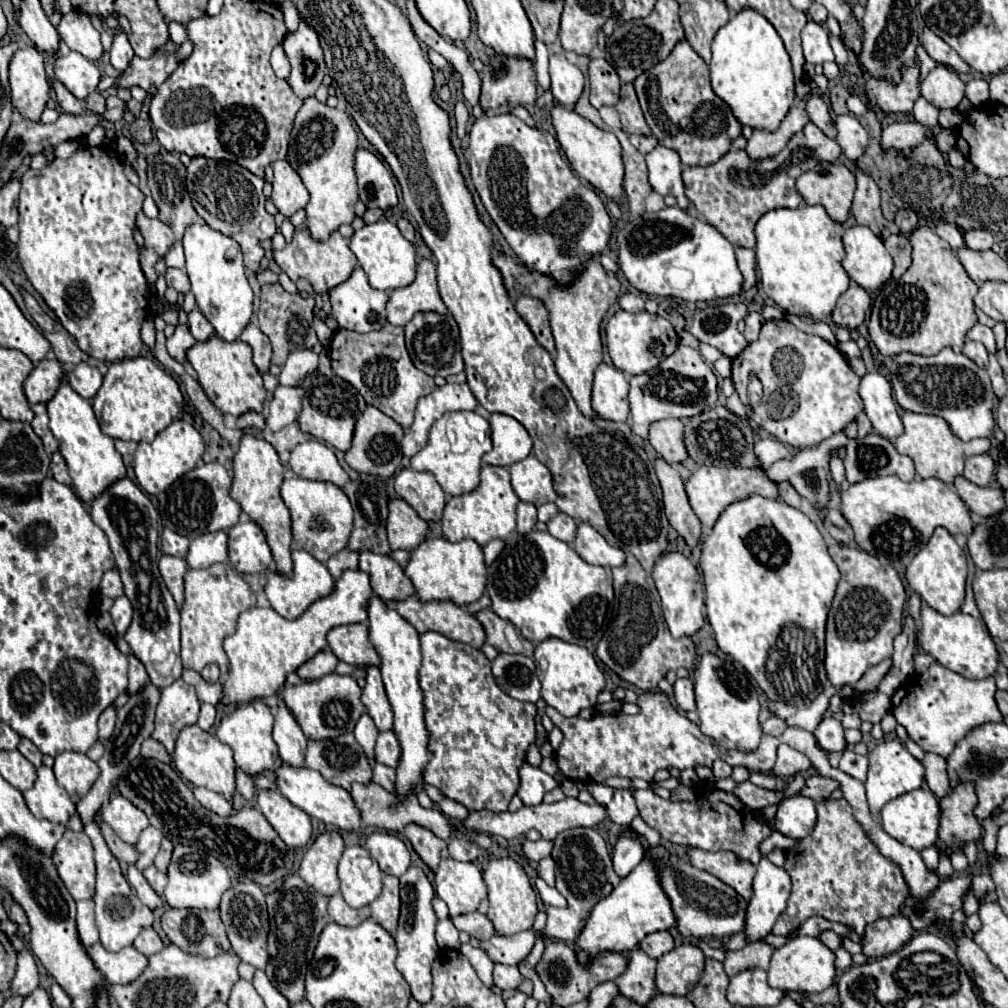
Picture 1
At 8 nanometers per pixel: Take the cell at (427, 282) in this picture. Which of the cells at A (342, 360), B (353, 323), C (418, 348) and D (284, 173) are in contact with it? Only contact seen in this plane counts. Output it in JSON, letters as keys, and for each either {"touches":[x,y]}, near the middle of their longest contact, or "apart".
{"A":{"touches":[395,324]},"B":{"touches":[386,305]},"C":{"touches":[424,311]},"D":"apart"}

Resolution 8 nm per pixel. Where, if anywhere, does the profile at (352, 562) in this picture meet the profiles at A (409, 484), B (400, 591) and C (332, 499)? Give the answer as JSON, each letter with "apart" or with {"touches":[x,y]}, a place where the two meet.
{"A":"apart","B":{"touches":[358,560]},"C":{"touches":[335,554]}}

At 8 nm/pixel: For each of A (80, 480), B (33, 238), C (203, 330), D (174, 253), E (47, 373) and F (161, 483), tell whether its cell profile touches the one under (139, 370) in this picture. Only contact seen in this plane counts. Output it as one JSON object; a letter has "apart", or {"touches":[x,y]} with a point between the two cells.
{"A":{"touches":[98,422]},"B":{"touches":[125,358]},"C":"apart","D":"apart","E":"apart","F":{"touches":[160,431]}}

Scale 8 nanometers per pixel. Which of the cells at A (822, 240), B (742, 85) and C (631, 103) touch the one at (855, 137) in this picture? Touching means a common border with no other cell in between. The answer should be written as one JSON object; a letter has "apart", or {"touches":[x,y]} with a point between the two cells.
{"A":"apart","B":"apart","C":"apart"}

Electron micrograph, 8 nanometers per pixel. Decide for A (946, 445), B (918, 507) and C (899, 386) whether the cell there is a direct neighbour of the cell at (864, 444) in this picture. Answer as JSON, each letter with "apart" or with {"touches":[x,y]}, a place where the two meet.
{"A":{"touches":[906,456]},"B":{"touches":[880,477]},"C":"apart"}

